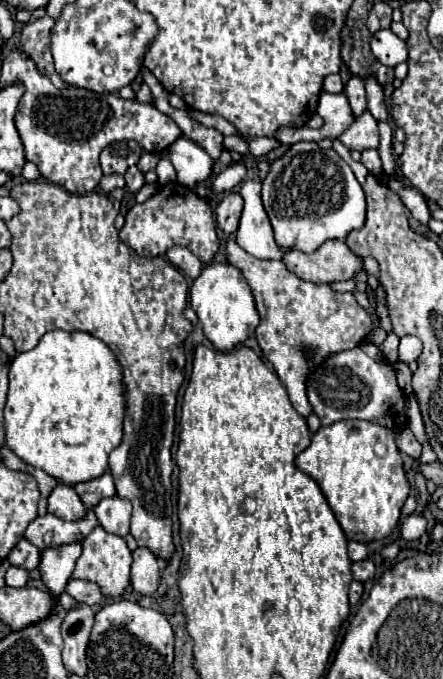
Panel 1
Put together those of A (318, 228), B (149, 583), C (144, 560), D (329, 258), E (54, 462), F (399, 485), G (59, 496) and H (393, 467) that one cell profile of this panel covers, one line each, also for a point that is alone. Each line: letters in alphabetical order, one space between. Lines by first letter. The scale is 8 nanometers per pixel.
A
B C
D
E
F H
G

